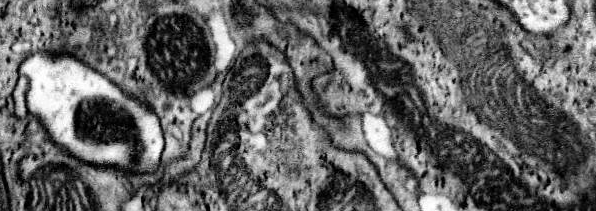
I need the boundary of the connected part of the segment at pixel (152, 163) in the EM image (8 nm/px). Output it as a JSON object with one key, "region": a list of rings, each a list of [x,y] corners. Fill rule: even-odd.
{"region":[[[67,50],[57,52],[33,52],[25,56],[19,64],[19,74],[25,74],[31,84],[27,92],[27,108],[33,118],[41,124],[45,130],[47,142],[59,146],[63,152],[67,152],[71,158],[95,166],[95,168],[113,168],[117,172],[125,174],[155,174],[161,162],[163,152],[163,132],[159,126],[157,114],[151,110],[151,106],[125,92],[119,84],[111,82],[105,74],[91,68],[85,60],[77,58],[75,54]]]}

